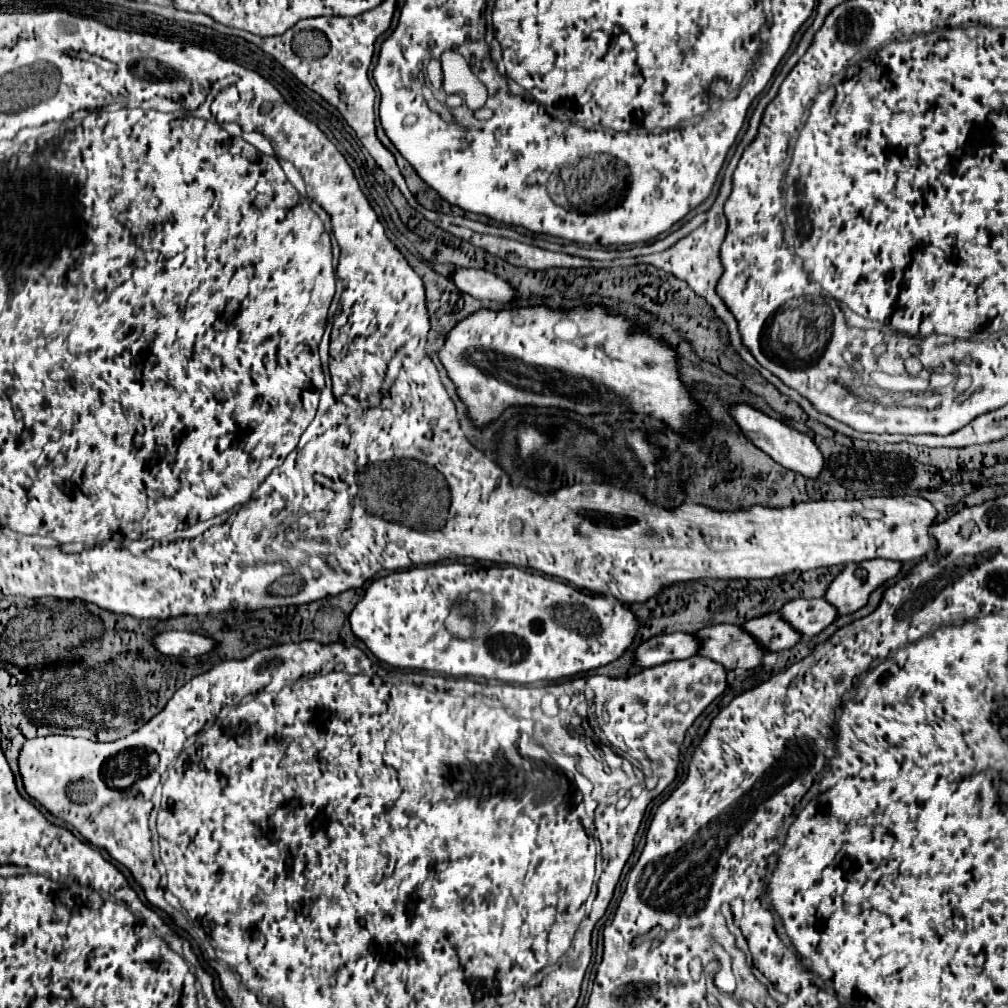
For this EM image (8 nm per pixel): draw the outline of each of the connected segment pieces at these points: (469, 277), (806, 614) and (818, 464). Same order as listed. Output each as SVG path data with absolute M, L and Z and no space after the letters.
M455 268L449 280L461 290L471 294L477 300L491 300L491 302L509 302L515 292L513 288L495 276L493 272L481 268Z
M797 598L786 603L779 614L803 636L817 636L821 630L835 622L837 608L824 598Z
M745 404L735 406L735 408L733 408L733 416L737 418L737 422L739 422L743 434L745 434L757 448L761 448L763 452L767 452L775 462L779 462L781 466L785 466L785 468L789 468L789 470L793 470L793 472L803 474L803 476L809 478L809 480L817 480L817 478L821 476L821 472L823 472L823 468L825 468L825 458L823 458L821 448L815 444L815 440L813 440L811 436L807 436L807 434L803 434L803 432L799 432L799 430L787 426L785 422L775 420L775 418L771 418L771 416L759 412L759 410L755 410L755 408L751 408L751 406L745 406Z

